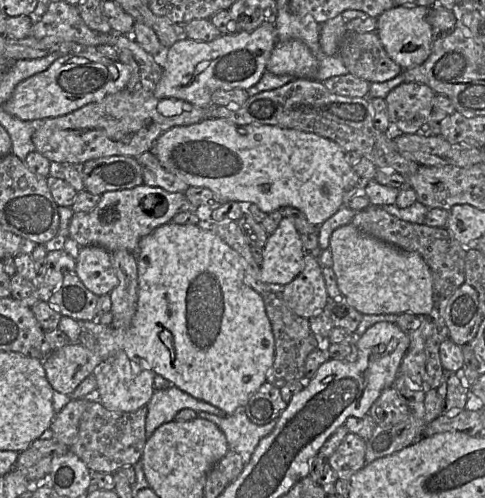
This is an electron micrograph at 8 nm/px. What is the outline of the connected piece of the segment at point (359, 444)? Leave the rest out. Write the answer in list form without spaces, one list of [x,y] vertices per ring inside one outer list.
[[[349,432],[337,450],[328,458],[328,464],[340,479],[350,481],[351,477],[365,465],[366,441]]]

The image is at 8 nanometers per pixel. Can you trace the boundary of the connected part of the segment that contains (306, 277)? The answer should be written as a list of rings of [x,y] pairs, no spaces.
[[[305,255],[301,273],[281,288],[281,298],[300,317],[310,319],[329,302],[321,268],[318,258]]]

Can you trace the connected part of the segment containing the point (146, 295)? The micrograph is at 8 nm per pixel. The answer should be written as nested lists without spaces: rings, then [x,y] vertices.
[[[169,222],[140,240],[135,257],[138,267],[138,301],[137,310],[130,325],[126,328],[115,328],[112,325],[102,325],[95,320],[79,322],[83,331],[92,333],[98,339],[99,356],[106,360],[118,352],[125,352],[137,362],[144,359],[156,374],[166,378],[185,393],[223,410],[227,415],[235,413],[266,382],[266,374],[273,364],[275,355],[274,335],[266,314],[264,299],[246,282],[240,255],[215,233],[204,228],[201,222],[199,225],[179,225]]]

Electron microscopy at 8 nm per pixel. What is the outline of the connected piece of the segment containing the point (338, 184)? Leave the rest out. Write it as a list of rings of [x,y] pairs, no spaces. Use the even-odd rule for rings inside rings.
[[[207,118],[168,129],[158,137],[151,151],[167,171],[188,186],[210,189],[222,204],[255,204],[267,214],[290,206],[300,210],[317,227],[344,206],[344,195],[357,182],[346,152],[336,142],[315,133],[273,125],[238,125],[226,119]]]

